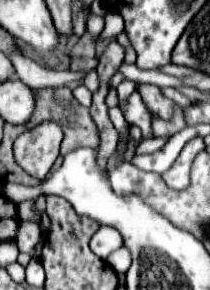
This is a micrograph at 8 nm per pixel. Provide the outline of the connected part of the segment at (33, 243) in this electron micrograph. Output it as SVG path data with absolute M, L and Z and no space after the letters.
M22 222L20 234L18 234L18 238L16 238L18 250L24 252L24 254L30 254L30 256L34 258L36 246L40 244L40 240L42 240L40 226L38 226L38 224L30 224L30 222Z

